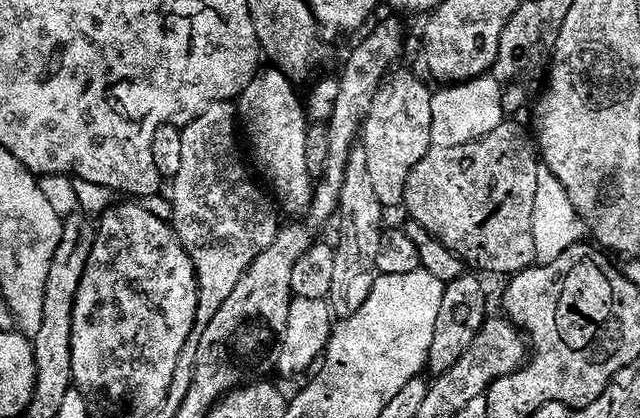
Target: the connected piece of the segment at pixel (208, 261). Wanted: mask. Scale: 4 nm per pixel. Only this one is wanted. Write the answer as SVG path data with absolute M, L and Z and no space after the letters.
M226 102L210 104L202 116L183 127L183 132L182 168L170 182L170 225L196 269L200 285L196 330L201 331L226 304L230 292L238 288L238 280L246 276L250 264L274 242L282 219L276 215L277 203L264 195L263 188L252 179L253 171L248 171L240 159L236 147L238 120L226 120Z

